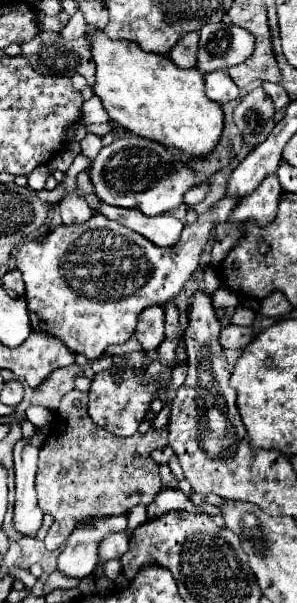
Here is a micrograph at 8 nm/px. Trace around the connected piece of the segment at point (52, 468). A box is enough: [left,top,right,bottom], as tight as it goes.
[36,391,166,551]

